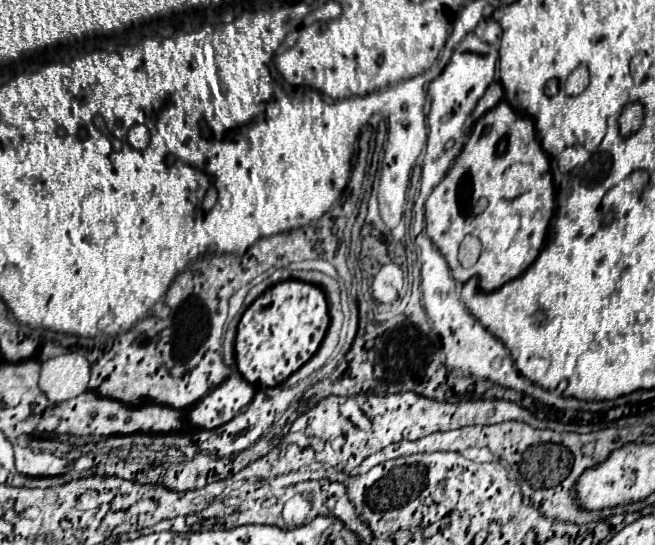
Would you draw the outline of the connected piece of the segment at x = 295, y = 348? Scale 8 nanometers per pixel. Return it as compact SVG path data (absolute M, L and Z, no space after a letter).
M298 279L272 285L244 311L238 323L234 359L240 375L254 387L276 387L318 351L328 323L328 303L320 287Z

